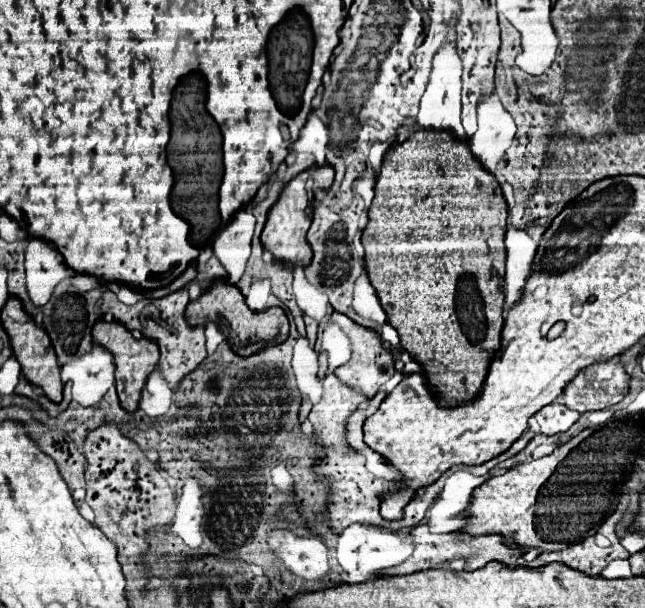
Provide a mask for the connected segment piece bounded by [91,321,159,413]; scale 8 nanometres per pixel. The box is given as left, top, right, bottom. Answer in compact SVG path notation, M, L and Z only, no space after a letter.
M97 321L93 327L93 343L105 347L115 361L115 379L117 379L117 395L119 395L119 403L127 413L137 411L139 407L139 399L141 399L141 391L147 383L147 377L155 371L157 361L159 361L159 347L155 341L149 339L133 339L131 331L127 331L121 323L111 321Z

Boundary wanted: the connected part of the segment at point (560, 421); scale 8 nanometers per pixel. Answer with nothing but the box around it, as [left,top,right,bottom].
[535,403,579,435]

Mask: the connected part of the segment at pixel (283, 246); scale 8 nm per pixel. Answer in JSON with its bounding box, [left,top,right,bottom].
[261,165,333,267]

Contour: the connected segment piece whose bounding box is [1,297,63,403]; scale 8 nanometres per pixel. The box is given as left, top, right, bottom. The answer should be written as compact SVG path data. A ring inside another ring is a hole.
M11 297L11 299L5 303L5 307L3 307L3 311L1 311L1 323L3 323L3 327L5 327L5 331L7 331L9 339L11 339L11 349L13 349L15 359L17 359L19 365L21 365L23 377L25 377L31 385L41 387L43 393L45 393L53 403L61 403L61 399L63 399L63 395L61 395L63 383L61 383L61 377L59 377L59 371L61 371L61 369L59 369L59 365L57 365L57 357L55 357L55 351L53 351L53 347L51 347L51 343L49 343L49 337L47 337L45 329L43 329L43 327L37 327L35 321L27 317L27 313L25 313L23 307L21 307L21 301L15 299L15 297Z

